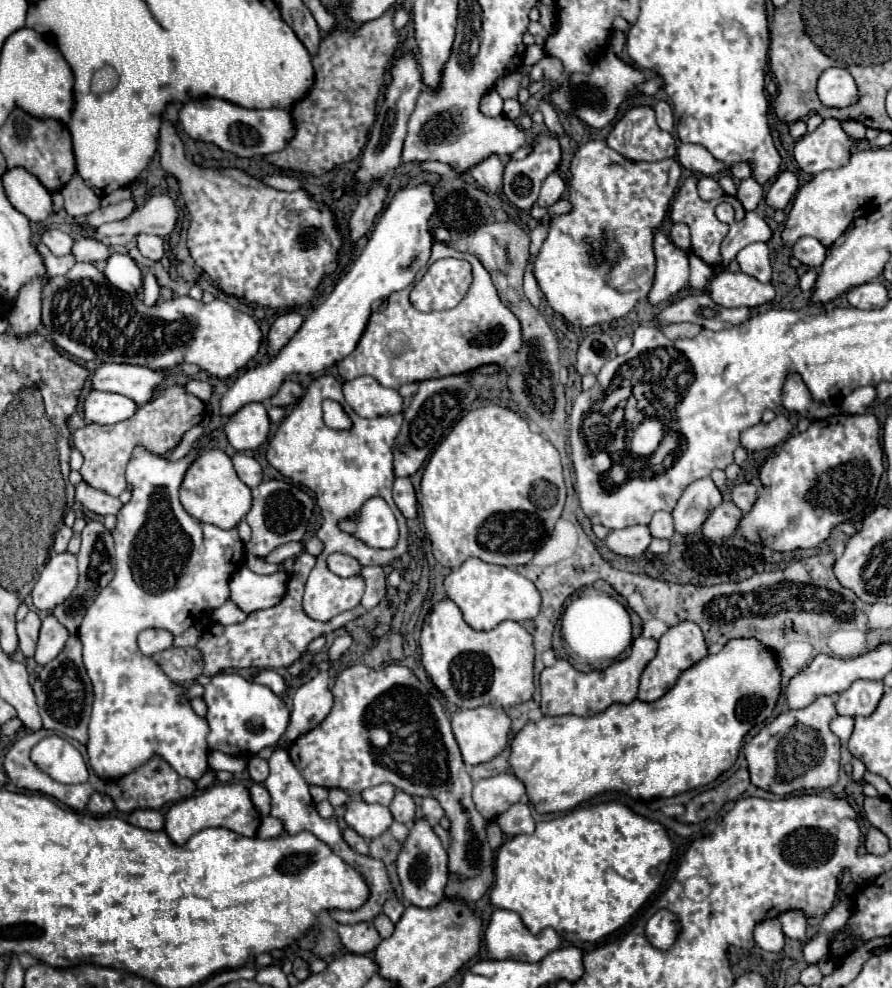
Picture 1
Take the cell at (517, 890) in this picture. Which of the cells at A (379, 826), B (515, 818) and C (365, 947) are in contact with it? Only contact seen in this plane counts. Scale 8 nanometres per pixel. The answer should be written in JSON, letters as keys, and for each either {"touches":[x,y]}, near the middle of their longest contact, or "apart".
{"A":"apart","B":{"touches":[523,833]},"C":"apart"}

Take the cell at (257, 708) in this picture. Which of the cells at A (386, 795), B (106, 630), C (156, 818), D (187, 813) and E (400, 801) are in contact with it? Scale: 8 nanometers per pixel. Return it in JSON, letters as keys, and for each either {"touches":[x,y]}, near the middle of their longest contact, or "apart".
{"A":"apart","B":{"touches":[208,733]},"C":"apart","D":"apart","E":"apart"}

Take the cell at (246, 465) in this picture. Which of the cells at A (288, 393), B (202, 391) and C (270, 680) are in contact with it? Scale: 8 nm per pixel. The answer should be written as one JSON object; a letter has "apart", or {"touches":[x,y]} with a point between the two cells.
{"A":"apart","B":"apart","C":"apart"}

